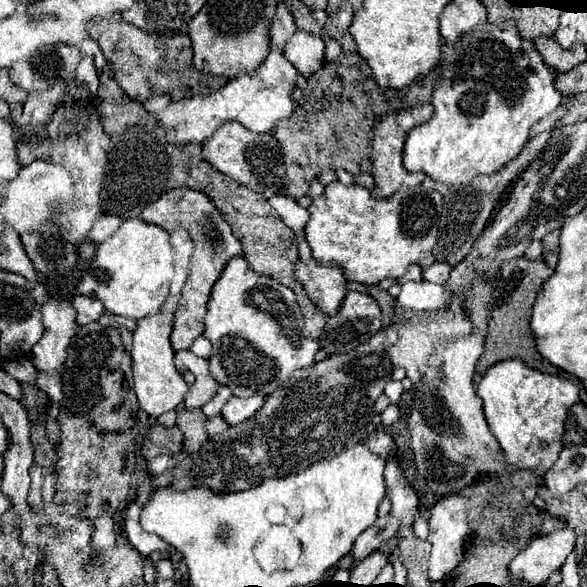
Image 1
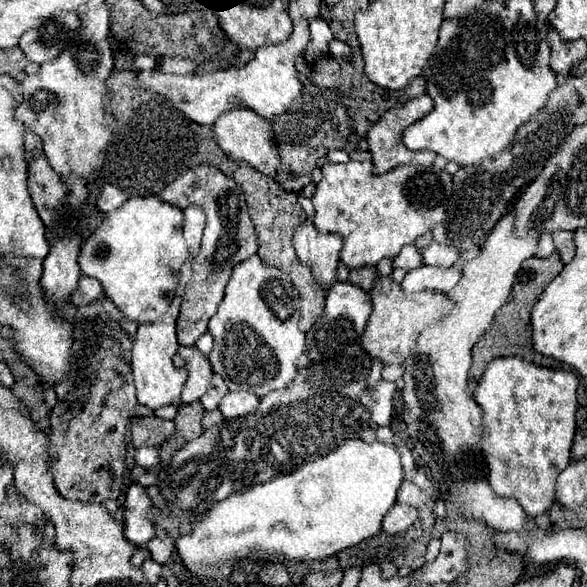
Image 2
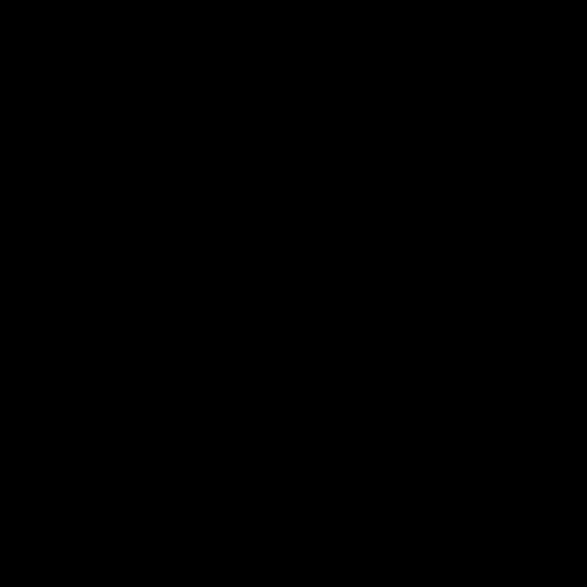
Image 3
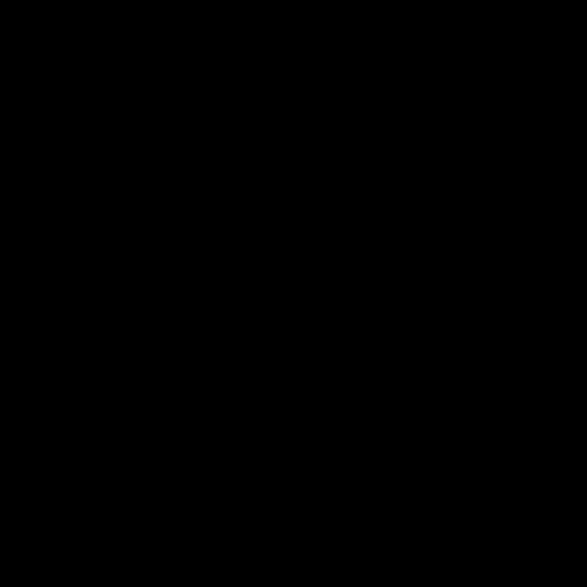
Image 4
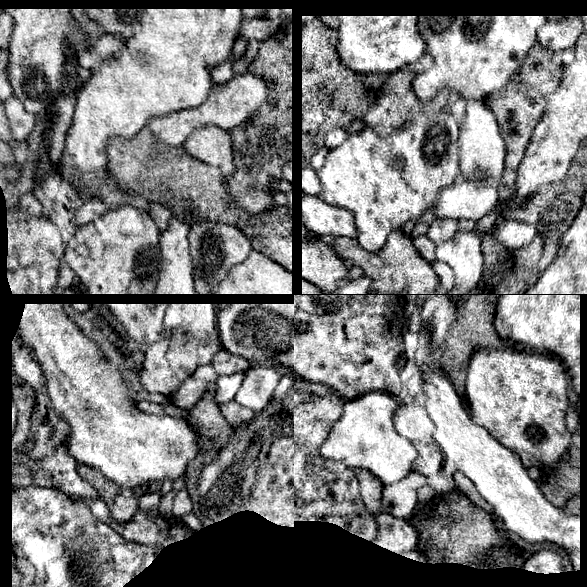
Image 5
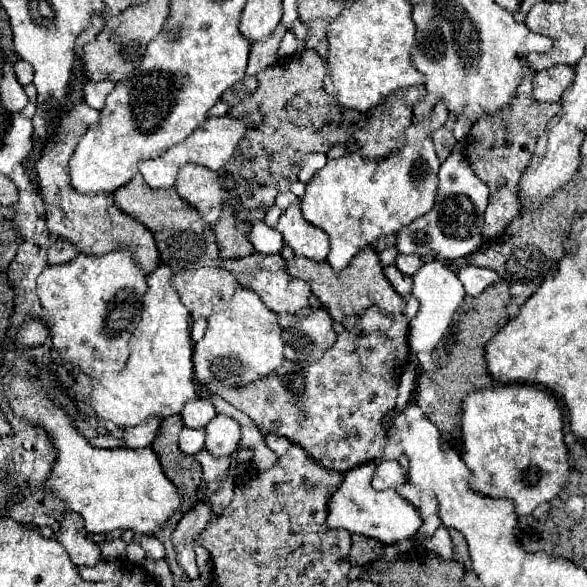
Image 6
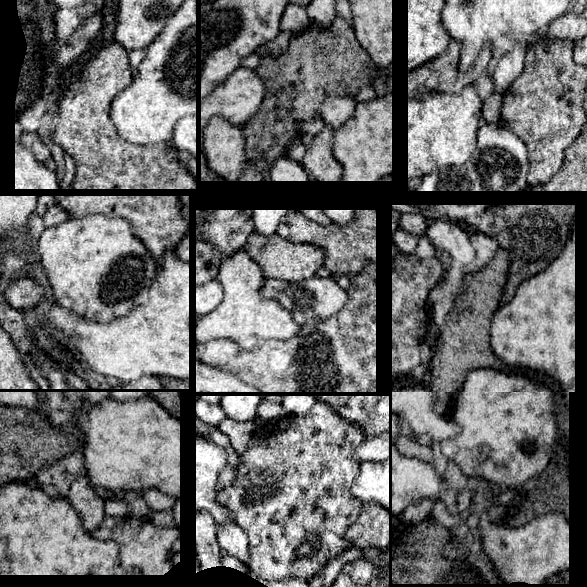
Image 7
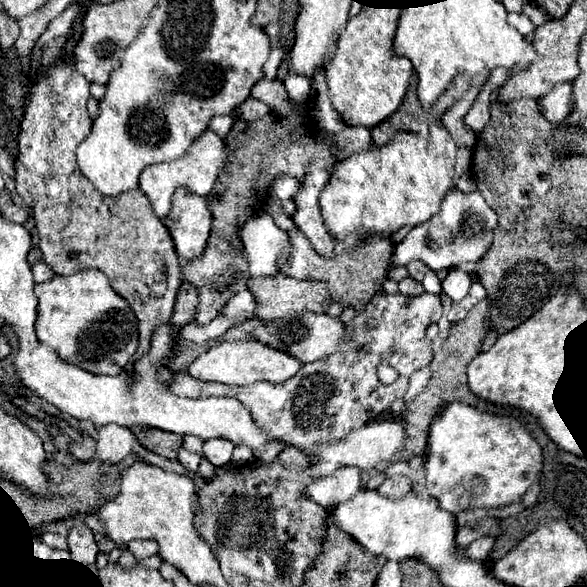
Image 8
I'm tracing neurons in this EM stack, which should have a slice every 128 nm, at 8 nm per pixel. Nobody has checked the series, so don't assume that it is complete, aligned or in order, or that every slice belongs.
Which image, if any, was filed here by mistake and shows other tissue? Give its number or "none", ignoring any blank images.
none

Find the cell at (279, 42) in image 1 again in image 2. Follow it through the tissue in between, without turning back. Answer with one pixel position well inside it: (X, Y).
(306, 0)

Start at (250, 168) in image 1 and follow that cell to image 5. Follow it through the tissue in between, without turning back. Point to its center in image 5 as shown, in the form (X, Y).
(210, 145)

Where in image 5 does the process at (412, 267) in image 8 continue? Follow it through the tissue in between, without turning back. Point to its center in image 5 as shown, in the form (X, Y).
(439, 232)

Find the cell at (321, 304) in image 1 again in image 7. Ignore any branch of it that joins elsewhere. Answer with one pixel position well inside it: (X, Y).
(318, 160)

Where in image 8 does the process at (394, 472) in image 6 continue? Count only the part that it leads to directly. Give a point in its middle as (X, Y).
(344, 485)

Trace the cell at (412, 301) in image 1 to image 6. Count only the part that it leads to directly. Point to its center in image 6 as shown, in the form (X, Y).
(440, 292)

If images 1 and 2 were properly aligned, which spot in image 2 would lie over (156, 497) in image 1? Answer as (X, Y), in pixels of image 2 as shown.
(151, 486)

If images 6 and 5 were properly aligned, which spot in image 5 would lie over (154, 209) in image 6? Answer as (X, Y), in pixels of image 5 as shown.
(159, 175)

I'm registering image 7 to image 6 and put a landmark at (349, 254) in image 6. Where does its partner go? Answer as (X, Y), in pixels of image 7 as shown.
(354, 217)

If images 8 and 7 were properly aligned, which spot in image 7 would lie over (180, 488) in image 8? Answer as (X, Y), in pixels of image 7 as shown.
(201, 452)

